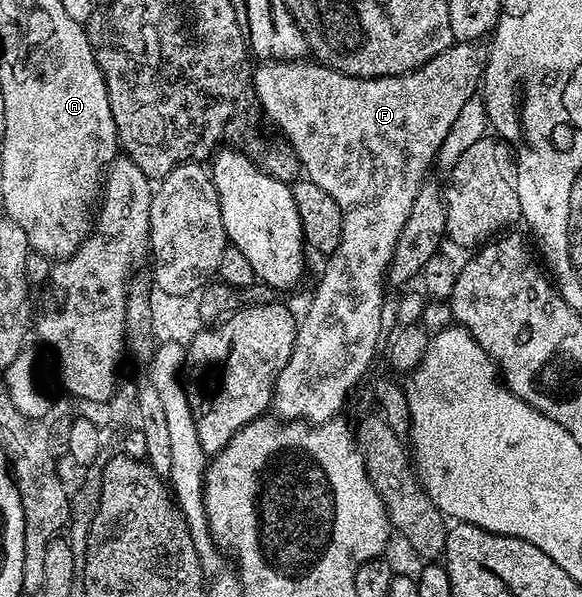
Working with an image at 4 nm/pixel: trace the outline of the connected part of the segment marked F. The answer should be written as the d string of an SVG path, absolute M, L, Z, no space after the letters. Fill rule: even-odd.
M455 42L453 46L440 52L440 56L432 56L420 68L416 68L407 74L397 74L396 76L384 76L383 78L357 78L348 76L344 72L334 70L330 66L323 66L317 60L266 60L255 65L252 70L252 85L254 87L254 98L262 105L262 110L282 129L281 137L289 142L296 152L301 169L305 177L311 182L320 184L336 204L340 204L340 216L342 217L342 235L340 236L340 248L332 252L325 259L326 267L322 270L322 279L318 282L318 287L314 290L314 299L310 302L310 307L306 310L306 315L301 315L298 323L298 335L296 344L292 348L292 356L288 356L288 364L280 372L280 376L274 381L274 396L272 399L272 410L279 419L301 420L311 424L328 422L339 413L338 410L346 402L346 397L350 394L350 389L361 380L366 374L366 369L370 366L370 361L374 358L374 353L380 350L378 337L380 336L380 314L384 305L382 298L382 286L387 281L387 270L393 258L393 252L398 242L401 240L401 233L404 232L405 222L412 212L413 201L416 200L417 193L420 192L423 182L427 181L430 165L435 165L438 157L438 150L444 144L444 136L448 136L448 131L452 129L452 124L456 124L456 116L460 116L464 104L479 93L482 84L482 71L484 69L484 54L478 51L479 47L473 42Z

